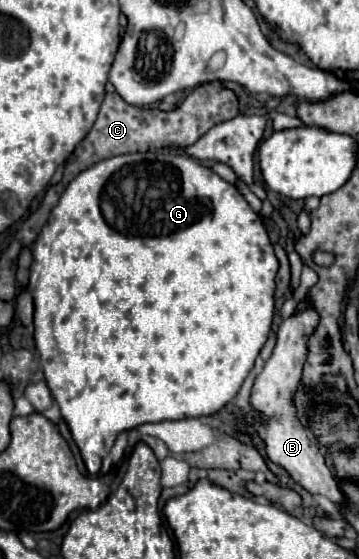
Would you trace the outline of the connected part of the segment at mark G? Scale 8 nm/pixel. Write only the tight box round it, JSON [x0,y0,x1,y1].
[28,150,279,476]

